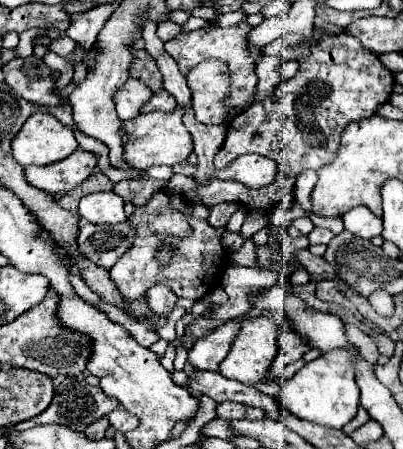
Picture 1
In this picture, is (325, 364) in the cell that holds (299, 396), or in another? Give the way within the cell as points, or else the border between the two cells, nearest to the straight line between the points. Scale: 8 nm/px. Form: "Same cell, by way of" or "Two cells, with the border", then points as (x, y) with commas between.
Same cell, by way of (322, 388)

